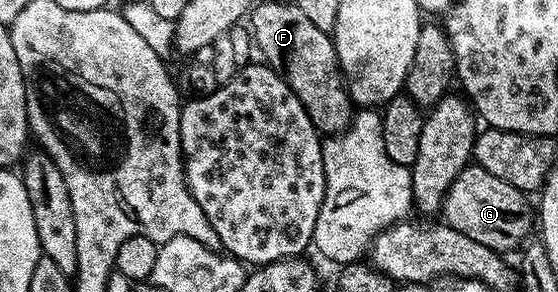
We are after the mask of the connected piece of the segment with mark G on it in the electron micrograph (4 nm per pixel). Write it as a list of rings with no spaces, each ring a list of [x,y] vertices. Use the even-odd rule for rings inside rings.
[[[469,163],[454,178],[442,205],[442,220],[454,230],[466,234],[490,250],[508,254],[511,248],[519,249],[534,232],[534,204],[525,193],[519,192],[510,182],[494,178],[490,170],[482,170],[478,163]]]

